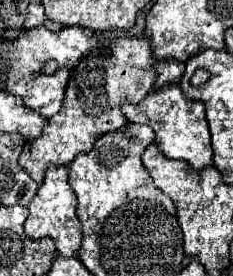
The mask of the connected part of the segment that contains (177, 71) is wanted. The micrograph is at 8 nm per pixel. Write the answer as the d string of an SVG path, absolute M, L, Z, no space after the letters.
M159 60L157 62L157 84L153 84L155 90L179 82L179 78L185 72L185 62L173 62L173 60Z

